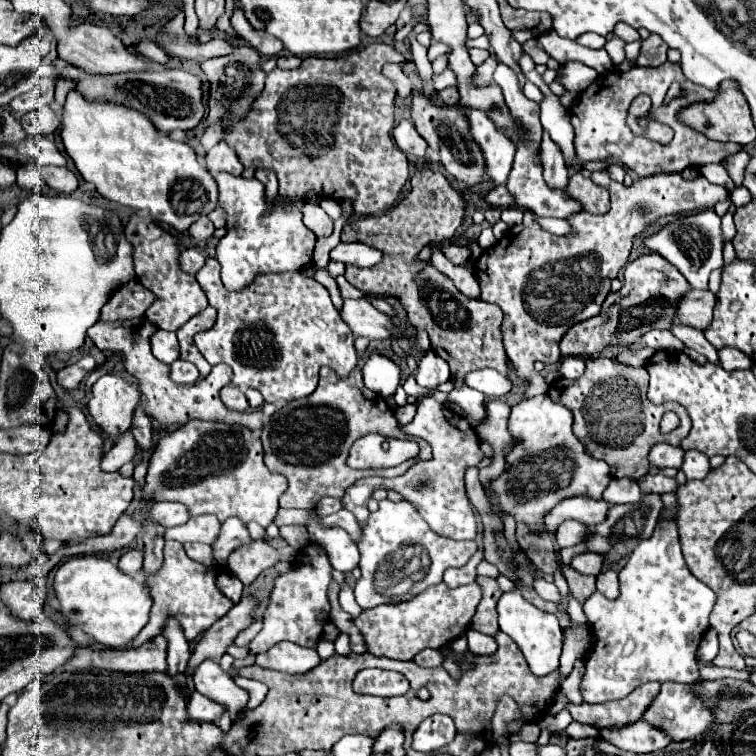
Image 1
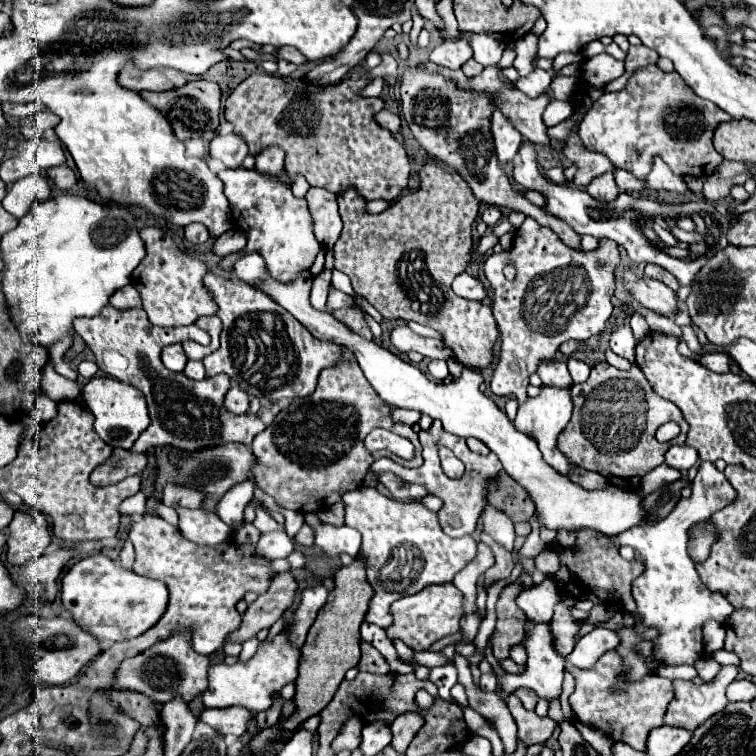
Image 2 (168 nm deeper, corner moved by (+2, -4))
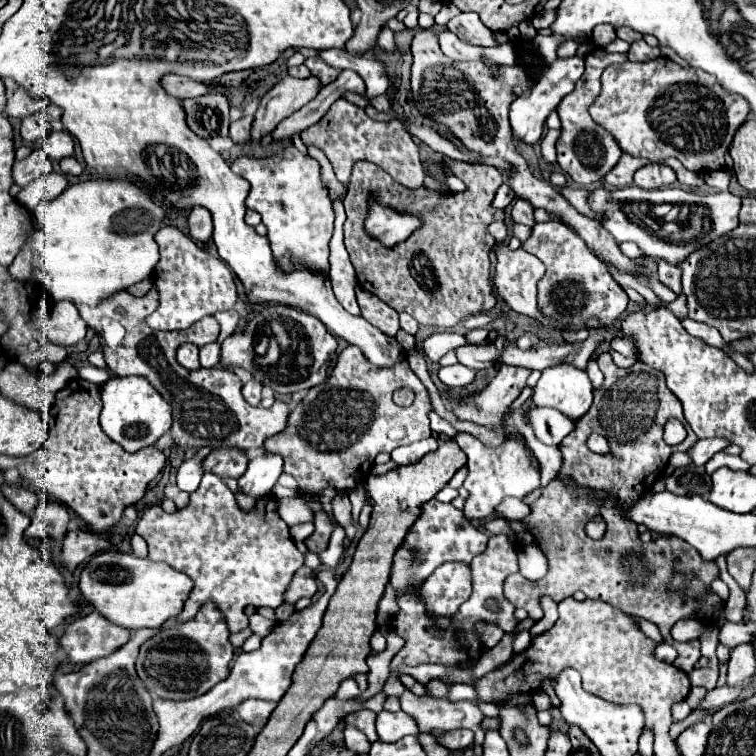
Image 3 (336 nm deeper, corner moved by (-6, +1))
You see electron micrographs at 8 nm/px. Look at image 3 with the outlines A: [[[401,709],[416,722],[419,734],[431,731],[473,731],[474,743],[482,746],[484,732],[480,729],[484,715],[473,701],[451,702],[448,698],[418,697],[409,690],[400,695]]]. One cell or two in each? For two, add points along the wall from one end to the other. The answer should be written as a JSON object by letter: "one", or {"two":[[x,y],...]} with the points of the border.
{"A":"one"}

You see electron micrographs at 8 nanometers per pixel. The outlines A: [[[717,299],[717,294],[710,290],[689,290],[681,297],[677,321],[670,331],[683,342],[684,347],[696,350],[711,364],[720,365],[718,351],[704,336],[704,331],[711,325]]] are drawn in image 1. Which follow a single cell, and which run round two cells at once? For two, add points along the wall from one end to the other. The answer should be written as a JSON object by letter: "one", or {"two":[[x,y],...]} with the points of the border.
{"A":{"two":[[677,319],[680,323],[703,331]]}}

